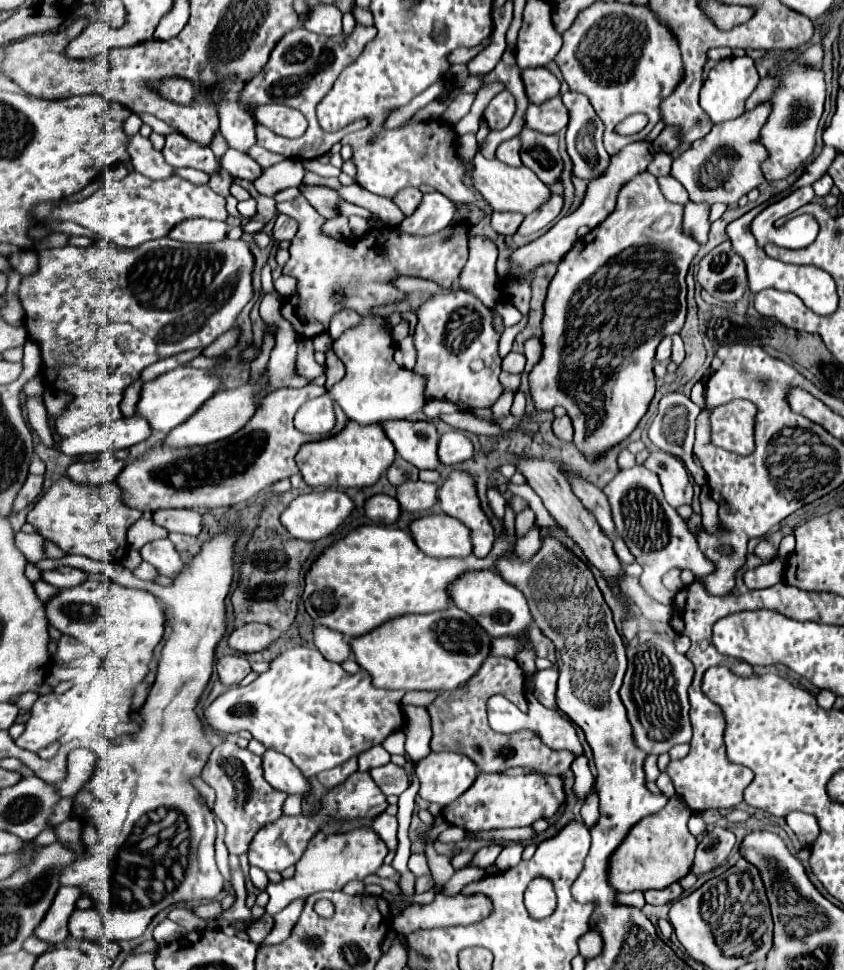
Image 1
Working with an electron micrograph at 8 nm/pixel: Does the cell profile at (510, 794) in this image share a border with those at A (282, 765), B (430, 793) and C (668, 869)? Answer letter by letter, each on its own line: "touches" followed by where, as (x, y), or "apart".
A: apart
B: touches (463, 792)
C: apart

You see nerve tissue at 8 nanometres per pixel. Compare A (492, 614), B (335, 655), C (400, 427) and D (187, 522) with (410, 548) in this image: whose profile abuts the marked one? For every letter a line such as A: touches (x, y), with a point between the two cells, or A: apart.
A: touches (459, 576)
B: touches (333, 630)
C: apart
D: apart

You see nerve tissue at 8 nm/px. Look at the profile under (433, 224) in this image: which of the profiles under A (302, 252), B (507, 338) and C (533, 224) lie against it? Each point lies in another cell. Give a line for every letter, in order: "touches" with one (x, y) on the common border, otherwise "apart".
A: touches (423, 236)
B: apart
C: apart

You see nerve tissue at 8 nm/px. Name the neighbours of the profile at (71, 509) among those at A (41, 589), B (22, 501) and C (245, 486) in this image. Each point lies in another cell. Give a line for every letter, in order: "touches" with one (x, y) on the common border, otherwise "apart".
A: apart
B: touches (38, 497)
C: touches (126, 503)

